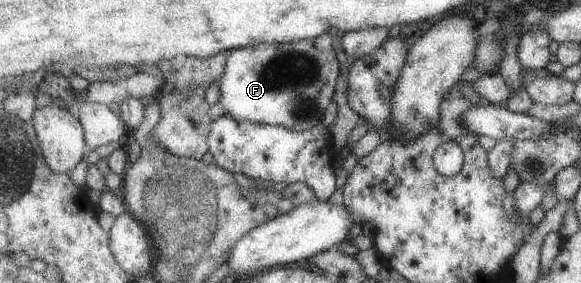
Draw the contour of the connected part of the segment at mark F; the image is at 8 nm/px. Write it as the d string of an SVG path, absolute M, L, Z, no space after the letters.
M328 31L321 37L305 39L297 43L263 45L263 47L253 45L232 51L219 87L220 103L225 109L225 115L259 125L283 125L297 133L311 131L319 126L319 123L329 120L327 111L333 103L333 97L337 93L337 83L341 77L341 63L337 57L337 49L333 45L335 45L335 37Z

